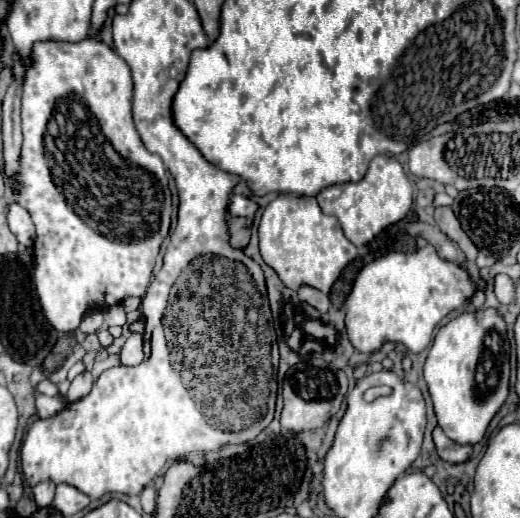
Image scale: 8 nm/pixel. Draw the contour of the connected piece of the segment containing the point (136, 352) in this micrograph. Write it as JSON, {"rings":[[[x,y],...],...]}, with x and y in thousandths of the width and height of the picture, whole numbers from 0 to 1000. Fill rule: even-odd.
{"rings":[[[256,641],[233,672],[233,703],[237,707],[260,707],[271,695],[275,695],[275,645]]]}

